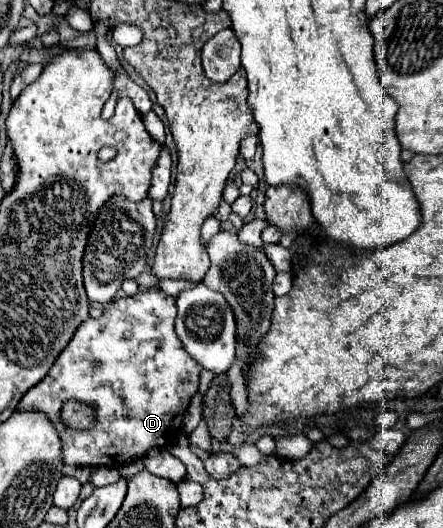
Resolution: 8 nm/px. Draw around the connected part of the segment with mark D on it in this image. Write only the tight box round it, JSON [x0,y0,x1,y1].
[17,289,201,467]

